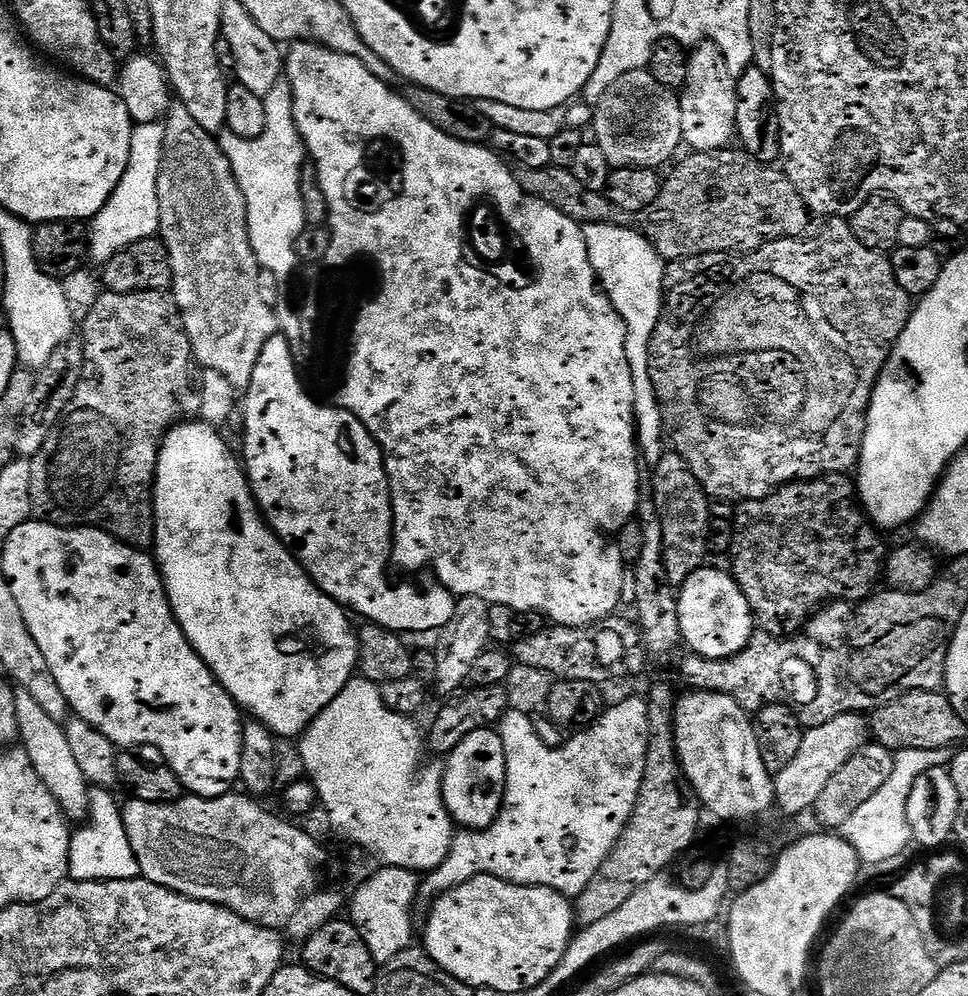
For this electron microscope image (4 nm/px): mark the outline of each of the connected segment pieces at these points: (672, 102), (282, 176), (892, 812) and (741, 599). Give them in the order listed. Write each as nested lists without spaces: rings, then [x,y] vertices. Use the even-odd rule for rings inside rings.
[[[637,70],[622,74],[600,100],[595,101],[592,112],[594,143],[606,154],[612,168],[655,168],[659,169],[679,148],[682,148],[682,110],[679,95],[673,89],[657,82],[651,71]]]
[[[287,82],[274,86],[269,96],[263,97],[266,110],[266,126],[258,138],[247,140],[224,130],[219,133],[218,143],[232,167],[238,186],[245,195],[248,211],[248,238],[250,246],[269,277],[290,275],[292,240],[300,240],[306,228],[300,224],[300,205],[306,202],[305,193],[296,196],[296,188],[302,184],[300,171],[306,162],[300,158],[304,140],[296,129],[292,113],[292,91]]]
[[[903,748],[901,752],[895,753],[896,769],[886,780],[886,786],[882,786],[882,790],[878,790],[878,794],[874,794],[870,802],[858,806],[858,810],[854,810],[854,814],[842,829],[844,839],[850,842],[850,846],[854,846],[854,850],[865,865],[884,864],[887,860],[902,855],[907,850],[908,844],[913,843],[912,827],[908,821],[910,790],[914,790],[914,782],[918,782],[922,773],[941,767],[949,756],[950,752],[947,748],[938,750]]]
[[[720,566],[691,569],[683,577],[684,585],[678,588],[677,614],[681,628],[681,638],[695,655],[708,660],[722,660],[735,657],[747,648],[754,631],[752,607],[746,602],[746,594],[738,586],[736,577],[729,574],[724,586],[722,574],[725,569]],[[704,598],[704,602],[696,602]]]

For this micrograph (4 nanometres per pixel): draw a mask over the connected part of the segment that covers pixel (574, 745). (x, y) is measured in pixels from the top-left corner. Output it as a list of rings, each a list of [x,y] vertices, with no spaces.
[[[637,694],[629,698],[626,702],[621,702],[612,707],[605,707],[591,725],[583,730],[577,731],[573,740],[568,740],[564,745],[553,746],[549,752],[506,752],[506,790],[504,791],[504,805],[500,807],[500,815],[496,817],[492,827],[483,830],[460,830],[453,835],[452,849],[448,852],[446,859],[427,873],[422,880],[422,896],[428,899],[428,902],[435,901],[437,897],[449,892],[451,888],[462,886],[479,876],[493,876],[499,880],[509,880],[512,884],[526,884],[530,888],[552,888],[556,892],[569,898],[579,896],[582,890],[598,874],[602,862],[614,850],[622,830],[628,825],[628,819],[632,816],[632,811],[636,805],[636,799],[640,796],[640,787],[644,777],[644,765],[649,759],[648,748],[650,752],[650,721],[648,719],[647,699],[643,700],[643,695]]]

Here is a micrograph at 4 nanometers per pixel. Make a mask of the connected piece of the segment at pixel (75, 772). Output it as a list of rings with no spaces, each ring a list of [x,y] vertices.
[[[22,687],[16,688],[16,713],[20,727],[19,743],[30,758],[38,776],[62,806],[83,805],[88,799],[90,785],[74,762],[65,725],[61,721],[50,718],[50,714],[46,714],[46,710],[42,710],[39,702],[31,694],[26,694],[26,690]]]

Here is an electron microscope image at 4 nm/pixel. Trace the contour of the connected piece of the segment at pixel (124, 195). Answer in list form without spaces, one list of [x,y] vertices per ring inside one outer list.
[[[137,124],[132,129],[130,162],[122,182],[114,190],[114,198],[109,198],[106,206],[90,221],[88,246],[91,259],[103,262],[114,258],[126,246],[139,240],[150,240],[157,235],[160,211],[156,201],[156,175],[160,169],[160,158],[164,151],[164,124]]]

